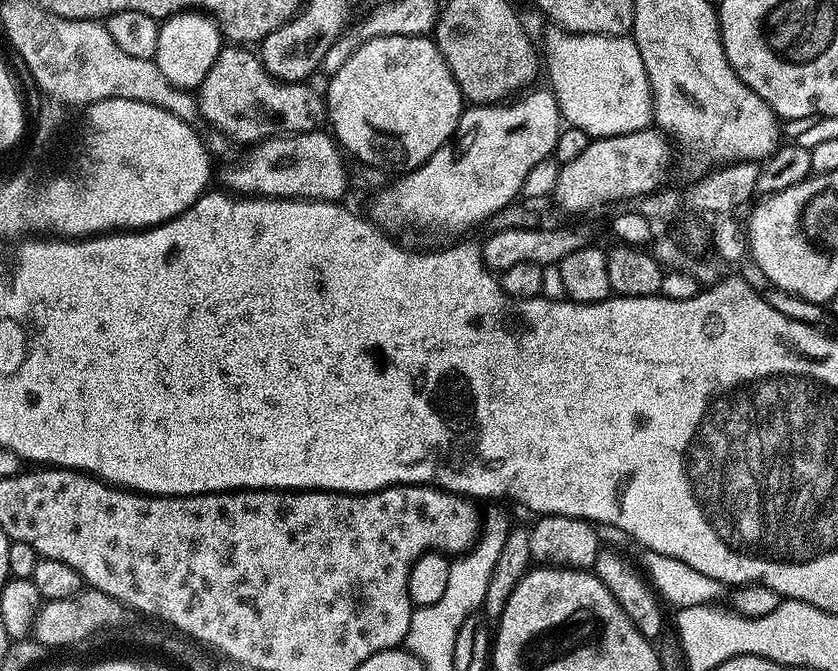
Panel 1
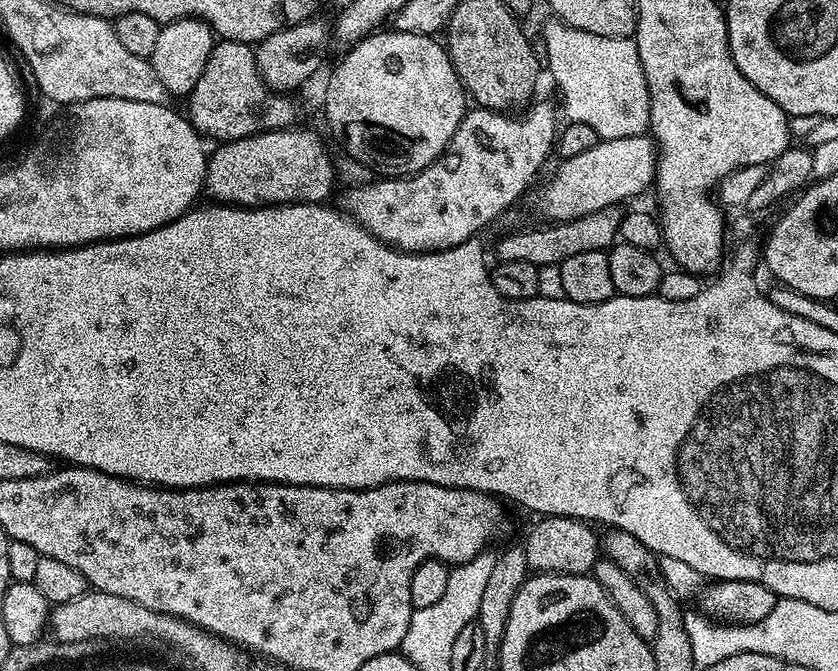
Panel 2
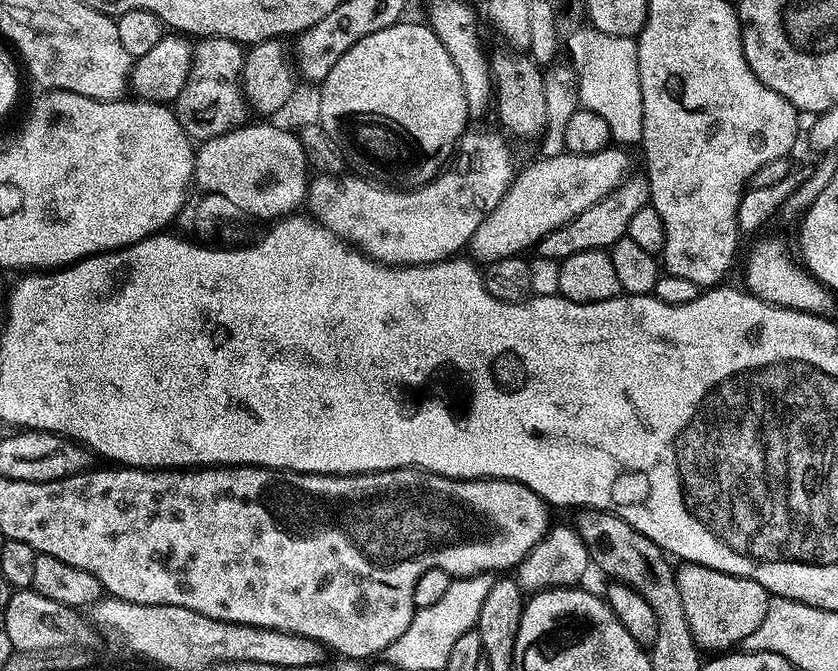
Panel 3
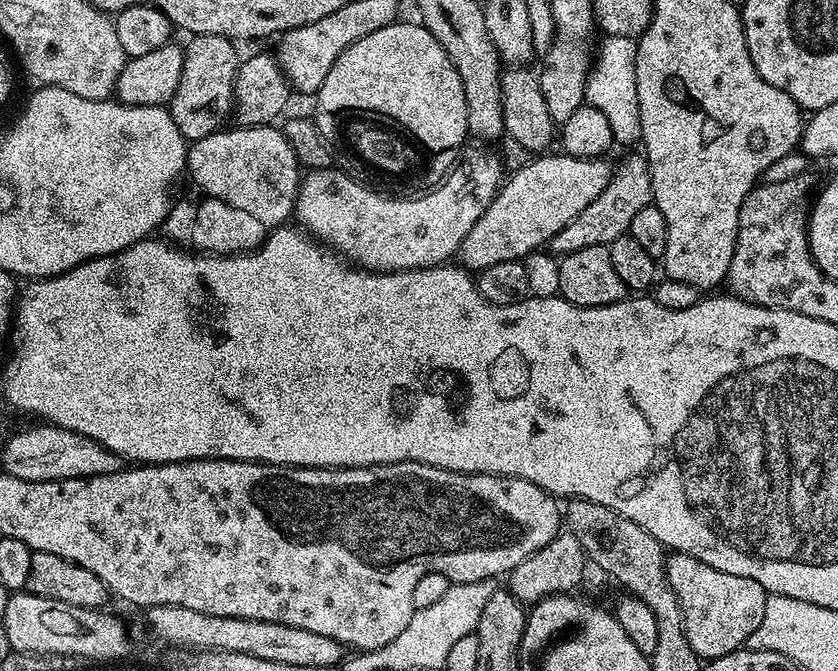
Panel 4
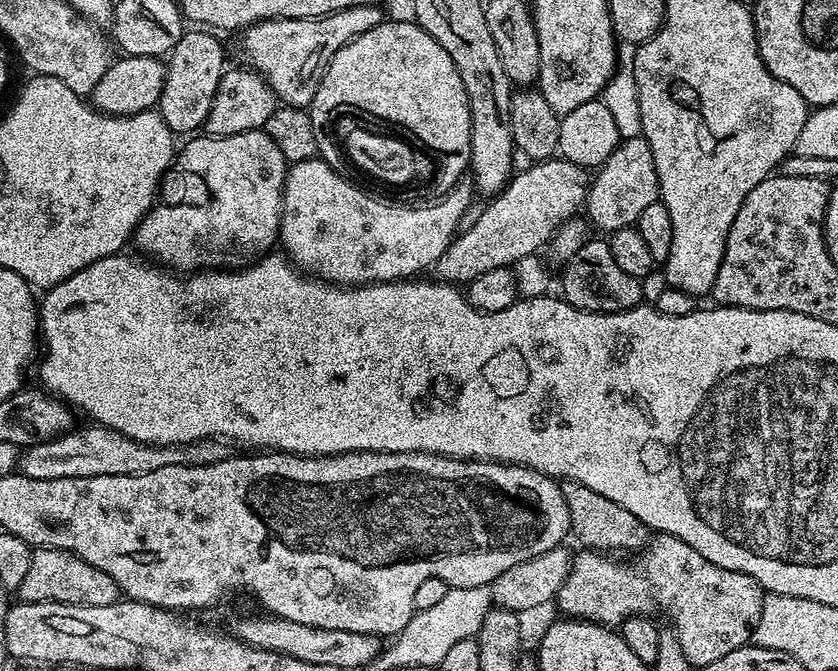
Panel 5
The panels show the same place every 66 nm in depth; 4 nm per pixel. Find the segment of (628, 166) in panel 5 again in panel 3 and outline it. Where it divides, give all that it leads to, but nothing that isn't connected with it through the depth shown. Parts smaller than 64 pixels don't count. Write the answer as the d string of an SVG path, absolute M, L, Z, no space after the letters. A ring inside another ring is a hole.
M631 175L623 184L614 189L606 198L594 202L590 210L578 214L569 224L558 230L550 230L534 247L535 255L551 260L562 261L570 258L570 254L582 254L582 250L611 249L622 237L628 234L630 218L638 214L638 210L649 207L648 181L643 175Z

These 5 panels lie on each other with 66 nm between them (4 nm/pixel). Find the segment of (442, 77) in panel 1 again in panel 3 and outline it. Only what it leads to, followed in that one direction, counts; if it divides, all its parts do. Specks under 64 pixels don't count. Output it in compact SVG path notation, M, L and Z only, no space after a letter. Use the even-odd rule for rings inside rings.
M408 23L395 24L386 30L378 30L378 34L370 34L366 38L362 38L362 42L354 42L354 46L350 46L350 50L346 50L346 54L342 54L342 58L338 58L338 62L334 62L334 70L330 70L330 74L326 74L326 78L319 85L320 116L318 116L318 123L324 127L326 134L330 134L330 138L334 138L340 143L345 161L352 163L353 160L361 168L357 168L361 173L392 186L419 186L436 179L436 175L451 161L457 151L461 134L470 124L470 120L468 120L470 113L466 106L466 90L462 90L462 77L458 75L458 69L454 67L454 62L450 62L450 54L446 54L446 46L442 46L442 42L427 23Z

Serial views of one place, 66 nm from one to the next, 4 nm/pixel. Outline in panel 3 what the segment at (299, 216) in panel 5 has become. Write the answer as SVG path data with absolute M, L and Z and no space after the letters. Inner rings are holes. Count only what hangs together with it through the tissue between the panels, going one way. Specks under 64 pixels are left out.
M475 126L465 128L460 136L458 151L447 167L436 175L436 179L428 181L427 184L409 187L407 190L381 186L360 174L317 175L308 188L307 207L312 207L311 215L330 231L339 233L380 264L433 264L455 257L459 248L469 247L474 230L478 230L490 210L494 210L494 206L502 202L518 173L518 165L516 166L516 160L512 157L512 148L508 145L509 137L503 131L500 132Z

